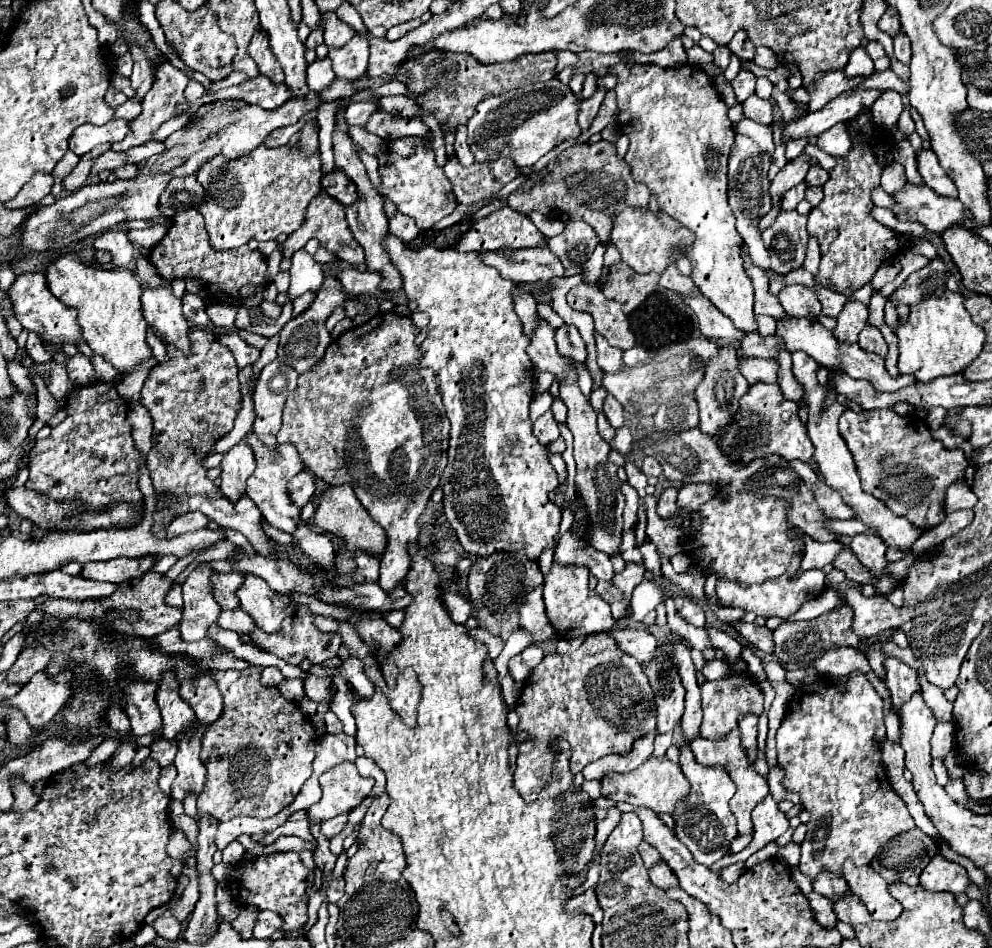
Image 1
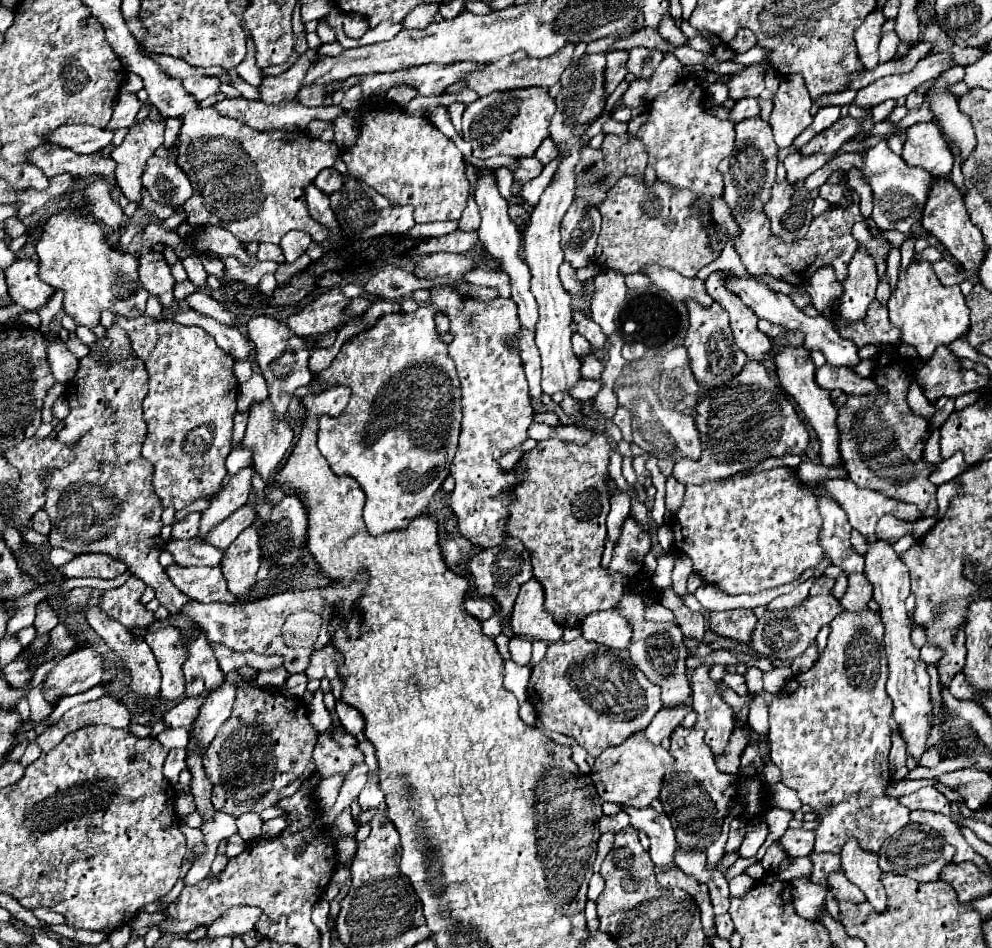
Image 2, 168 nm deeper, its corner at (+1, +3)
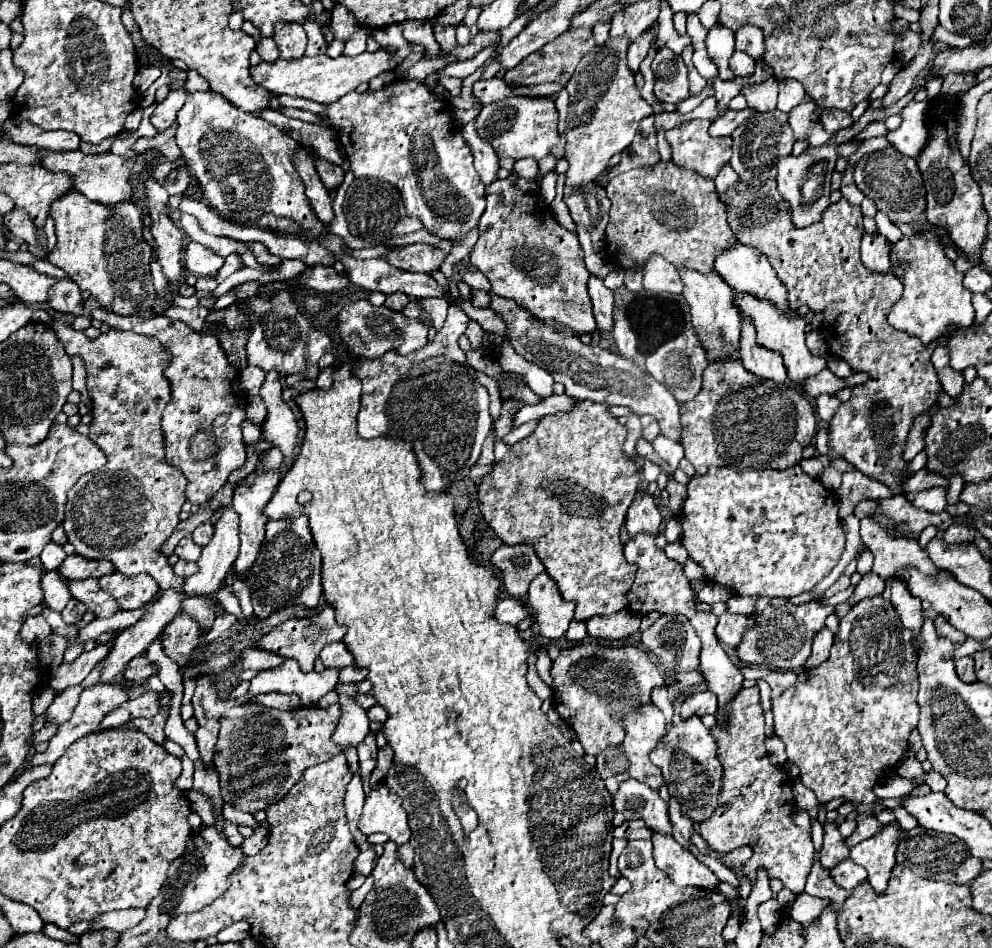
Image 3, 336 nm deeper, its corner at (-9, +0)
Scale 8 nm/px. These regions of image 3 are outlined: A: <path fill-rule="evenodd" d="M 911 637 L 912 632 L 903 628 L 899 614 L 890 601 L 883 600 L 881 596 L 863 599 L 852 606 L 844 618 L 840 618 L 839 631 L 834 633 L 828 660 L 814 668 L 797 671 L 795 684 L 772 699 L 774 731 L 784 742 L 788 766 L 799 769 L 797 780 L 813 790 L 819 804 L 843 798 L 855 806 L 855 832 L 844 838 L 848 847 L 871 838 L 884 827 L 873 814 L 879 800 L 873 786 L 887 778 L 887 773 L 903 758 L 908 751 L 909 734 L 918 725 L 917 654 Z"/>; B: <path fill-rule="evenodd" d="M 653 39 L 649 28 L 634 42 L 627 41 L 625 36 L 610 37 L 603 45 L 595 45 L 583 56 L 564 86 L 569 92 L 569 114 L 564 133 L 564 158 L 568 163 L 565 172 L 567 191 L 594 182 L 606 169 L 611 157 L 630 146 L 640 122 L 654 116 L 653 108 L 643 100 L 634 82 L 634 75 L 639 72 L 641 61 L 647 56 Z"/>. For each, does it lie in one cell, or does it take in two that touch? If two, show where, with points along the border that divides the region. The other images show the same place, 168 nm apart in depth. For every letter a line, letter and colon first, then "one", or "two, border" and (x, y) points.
A: one
B: two, border (630, 42), (627, 46), (625, 58), (626, 64), (633, 75)

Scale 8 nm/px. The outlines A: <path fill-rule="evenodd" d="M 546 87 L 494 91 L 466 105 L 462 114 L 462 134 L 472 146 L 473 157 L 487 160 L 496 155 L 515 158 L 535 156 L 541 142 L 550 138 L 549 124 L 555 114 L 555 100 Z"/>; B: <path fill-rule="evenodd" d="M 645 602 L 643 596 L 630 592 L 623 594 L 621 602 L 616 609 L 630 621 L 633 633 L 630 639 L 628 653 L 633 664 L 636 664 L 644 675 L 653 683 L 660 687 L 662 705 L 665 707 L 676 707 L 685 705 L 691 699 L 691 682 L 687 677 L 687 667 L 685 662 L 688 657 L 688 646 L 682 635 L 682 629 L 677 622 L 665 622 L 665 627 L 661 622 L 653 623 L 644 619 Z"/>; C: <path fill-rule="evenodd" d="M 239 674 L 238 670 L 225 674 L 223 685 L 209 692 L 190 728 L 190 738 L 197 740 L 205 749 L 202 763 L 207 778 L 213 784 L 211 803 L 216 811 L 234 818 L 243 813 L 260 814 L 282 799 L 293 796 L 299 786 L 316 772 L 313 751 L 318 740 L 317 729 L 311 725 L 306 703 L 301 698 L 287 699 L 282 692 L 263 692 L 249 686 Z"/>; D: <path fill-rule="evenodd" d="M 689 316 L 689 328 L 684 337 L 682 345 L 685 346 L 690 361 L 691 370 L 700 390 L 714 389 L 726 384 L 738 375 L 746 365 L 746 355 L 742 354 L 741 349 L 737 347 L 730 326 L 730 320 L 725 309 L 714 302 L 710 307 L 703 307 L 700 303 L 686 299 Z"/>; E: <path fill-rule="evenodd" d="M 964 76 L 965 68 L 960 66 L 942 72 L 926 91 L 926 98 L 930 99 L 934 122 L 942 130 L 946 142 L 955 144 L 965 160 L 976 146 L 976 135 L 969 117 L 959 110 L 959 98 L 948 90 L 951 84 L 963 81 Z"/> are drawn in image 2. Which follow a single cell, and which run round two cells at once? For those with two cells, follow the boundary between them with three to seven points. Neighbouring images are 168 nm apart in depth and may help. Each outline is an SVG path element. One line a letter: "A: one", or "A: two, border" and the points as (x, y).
A: one
B: one
C: two, border (224, 681), (234, 682), (238, 688), (234, 696), (231, 712), (218, 727), (206, 748)
D: one
E: one

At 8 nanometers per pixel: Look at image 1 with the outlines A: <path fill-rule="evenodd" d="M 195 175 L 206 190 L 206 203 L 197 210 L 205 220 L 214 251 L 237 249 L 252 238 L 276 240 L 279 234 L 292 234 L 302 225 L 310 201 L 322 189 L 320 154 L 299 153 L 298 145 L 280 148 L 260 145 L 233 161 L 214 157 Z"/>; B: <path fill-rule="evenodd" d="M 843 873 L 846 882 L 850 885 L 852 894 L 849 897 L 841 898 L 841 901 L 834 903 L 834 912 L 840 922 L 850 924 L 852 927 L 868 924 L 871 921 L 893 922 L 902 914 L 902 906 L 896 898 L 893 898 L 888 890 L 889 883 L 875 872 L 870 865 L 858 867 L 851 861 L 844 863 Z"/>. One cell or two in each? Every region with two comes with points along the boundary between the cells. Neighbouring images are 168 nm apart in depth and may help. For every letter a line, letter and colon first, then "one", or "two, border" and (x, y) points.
A: one
B: two, border (852, 894), (860, 900), (871, 920)

